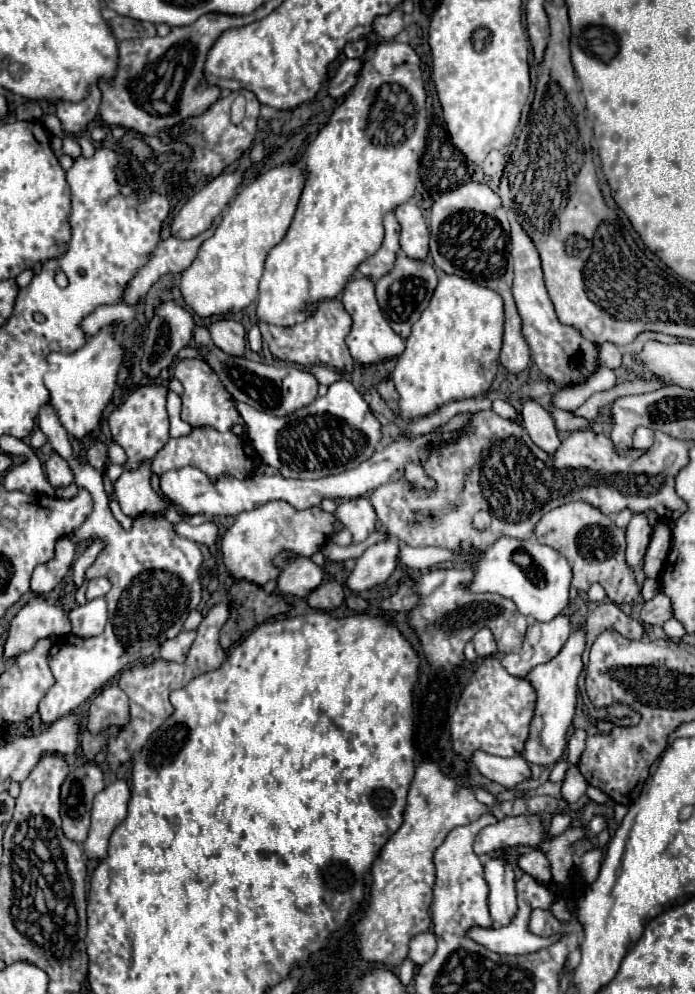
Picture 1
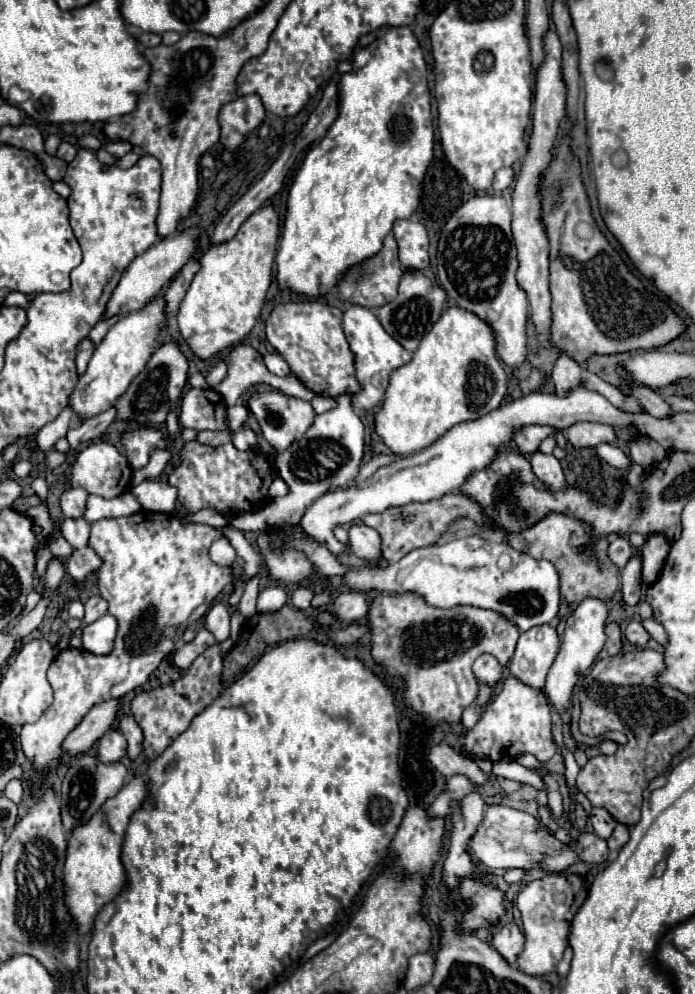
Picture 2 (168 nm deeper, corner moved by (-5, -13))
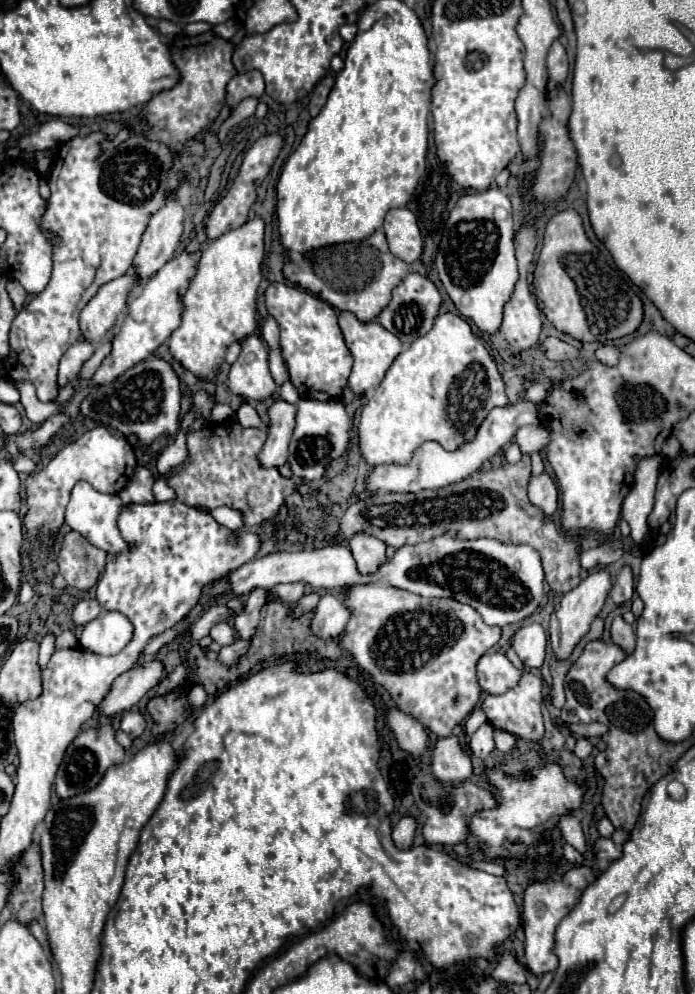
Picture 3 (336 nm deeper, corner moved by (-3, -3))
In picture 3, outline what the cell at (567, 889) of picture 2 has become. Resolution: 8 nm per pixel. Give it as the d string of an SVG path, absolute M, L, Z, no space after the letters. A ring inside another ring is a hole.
M574 866L564 878L560 880L546 880L546 882L532 882L524 892L524 912L522 912L522 926L524 926L524 956L525 965L532 974L542 976L546 972L554 972L558 968L558 958L552 954L554 948L554 930L558 922L578 904L584 888L596 880L594 872L588 866Z

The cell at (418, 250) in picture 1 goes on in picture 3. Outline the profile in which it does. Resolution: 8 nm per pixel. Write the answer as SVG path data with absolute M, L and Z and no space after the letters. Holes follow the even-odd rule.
M392 208L384 220L384 234L388 240L390 252L412 264L422 254L422 238L416 216L408 208Z

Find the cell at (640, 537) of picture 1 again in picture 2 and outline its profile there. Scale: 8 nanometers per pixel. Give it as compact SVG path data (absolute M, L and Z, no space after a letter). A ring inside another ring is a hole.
M634 554L628 564L624 566L624 570L620 572L622 576L622 600L626 606L636 606L640 600L640 592L642 592L642 560L638 558L638 554Z

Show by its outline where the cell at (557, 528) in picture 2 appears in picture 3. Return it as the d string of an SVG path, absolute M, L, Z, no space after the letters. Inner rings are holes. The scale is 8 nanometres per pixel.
M524 456L518 464L502 464L498 468L480 470L470 478L454 482L438 490L406 492L406 494L374 494L364 500L364 506L352 502L340 516L340 526L330 544L348 542L354 534L370 534L382 540L386 546L402 548L404 544L420 544L446 532L456 532L462 540L494 538L500 542L528 544L542 560L544 580L548 586L566 594L576 588L588 572L580 566L576 556L576 538L566 536L552 520L544 520L544 514L528 502L526 486L530 480L530 456Z

